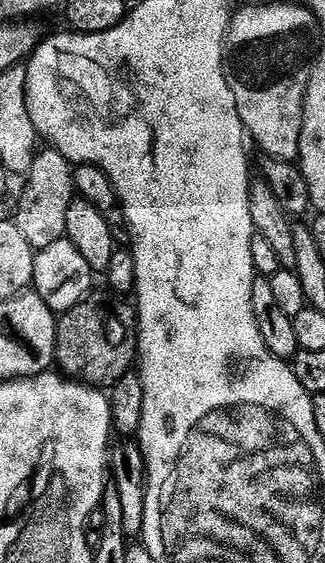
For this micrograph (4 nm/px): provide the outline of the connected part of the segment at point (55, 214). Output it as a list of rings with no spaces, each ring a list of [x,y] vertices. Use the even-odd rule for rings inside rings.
[[[46,149],[35,153],[32,168],[29,174],[25,175],[26,187],[18,198],[18,215],[16,215],[20,232],[24,232],[24,240],[28,240],[28,244],[35,252],[48,248],[48,244],[56,244],[56,240],[66,237],[68,204],[72,204],[76,197],[75,167],[59,150]]]

